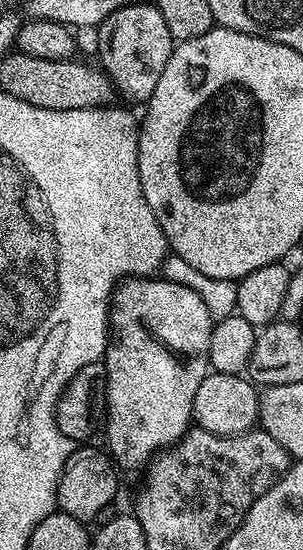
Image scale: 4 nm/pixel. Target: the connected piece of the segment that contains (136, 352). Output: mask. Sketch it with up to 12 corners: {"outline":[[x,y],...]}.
{"outline":[[199,292],[109,303],[103,435],[140,471],[191,429],[214,325]]}

